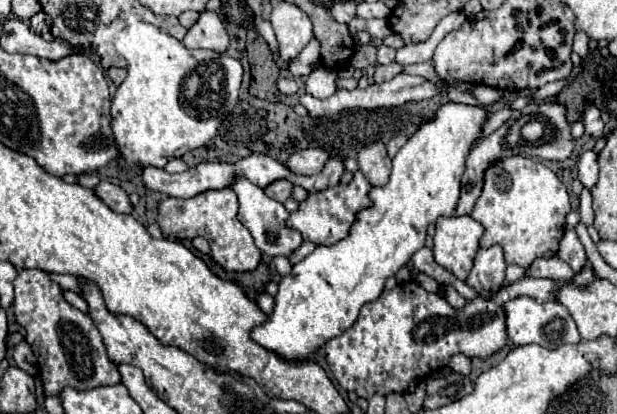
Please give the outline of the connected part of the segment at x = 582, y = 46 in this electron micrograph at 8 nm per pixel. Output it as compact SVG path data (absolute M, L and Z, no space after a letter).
M577 32L574 37L572 50L573 52L577 53L581 60L585 60L588 54L589 38L584 32Z

